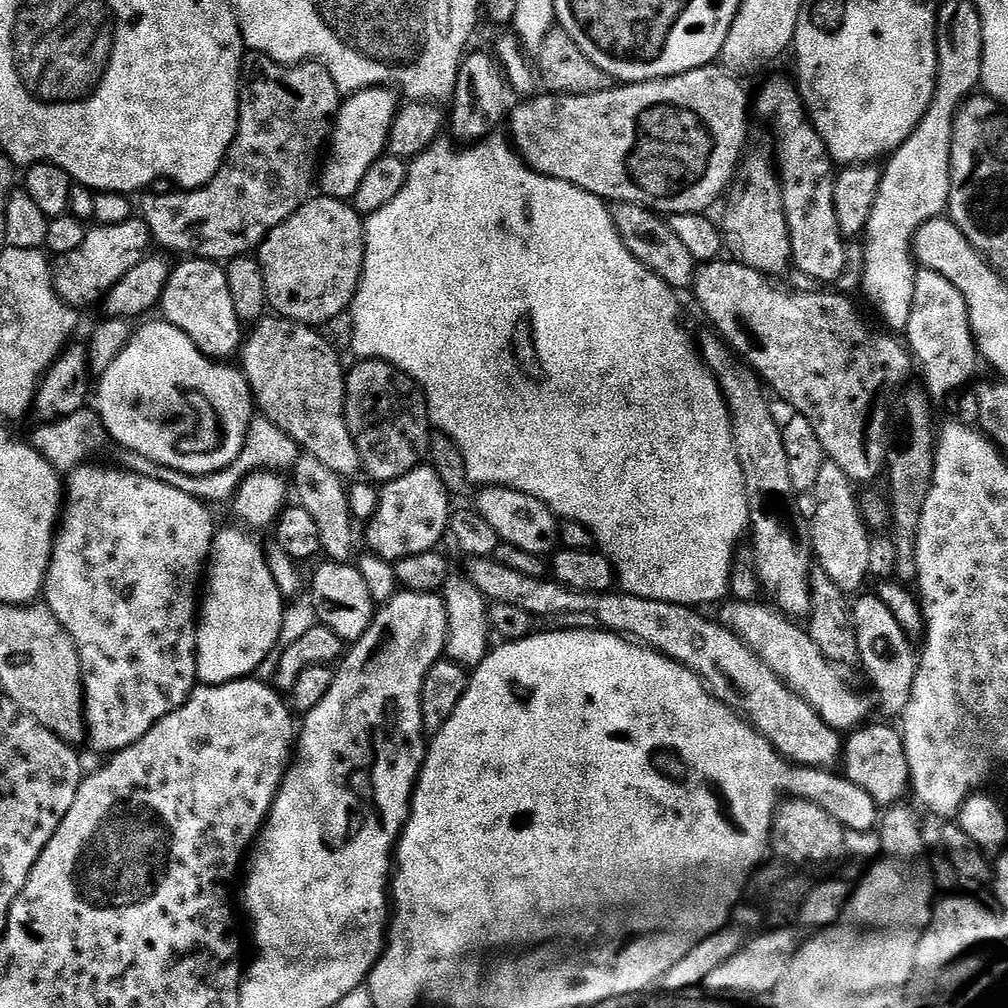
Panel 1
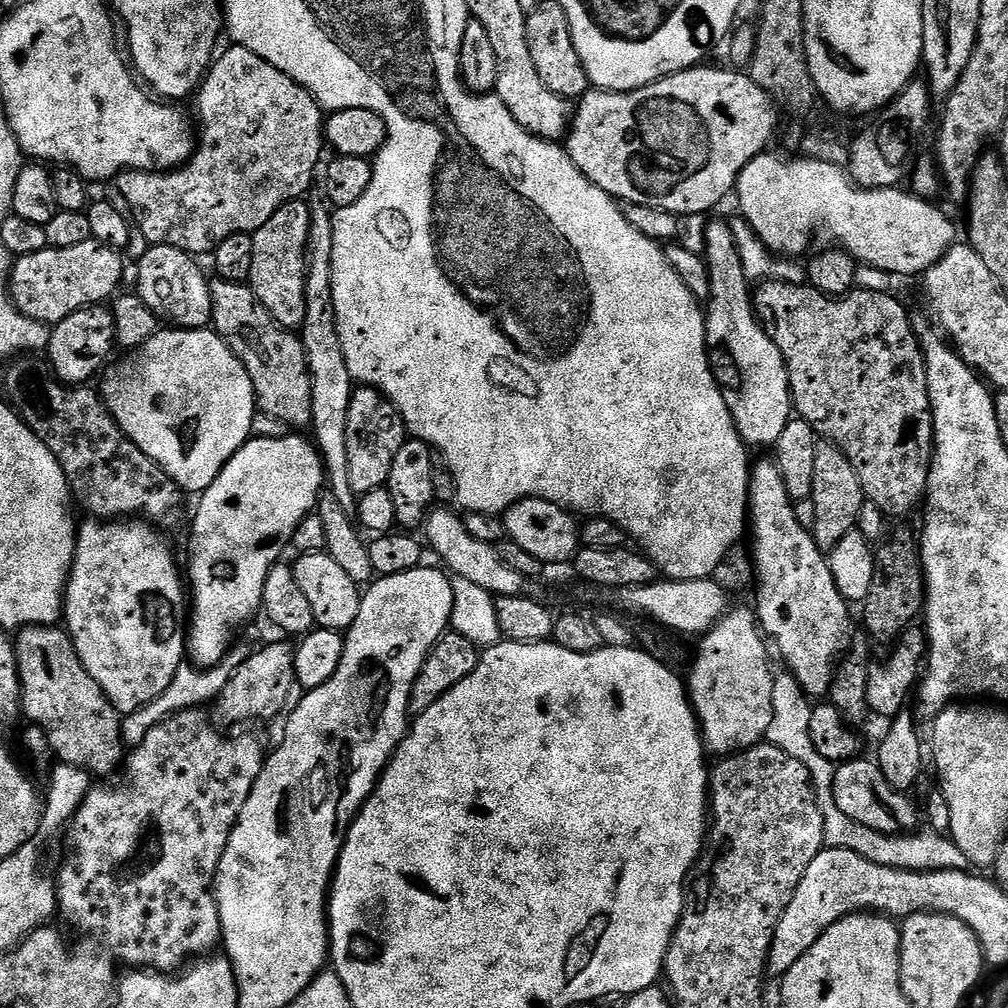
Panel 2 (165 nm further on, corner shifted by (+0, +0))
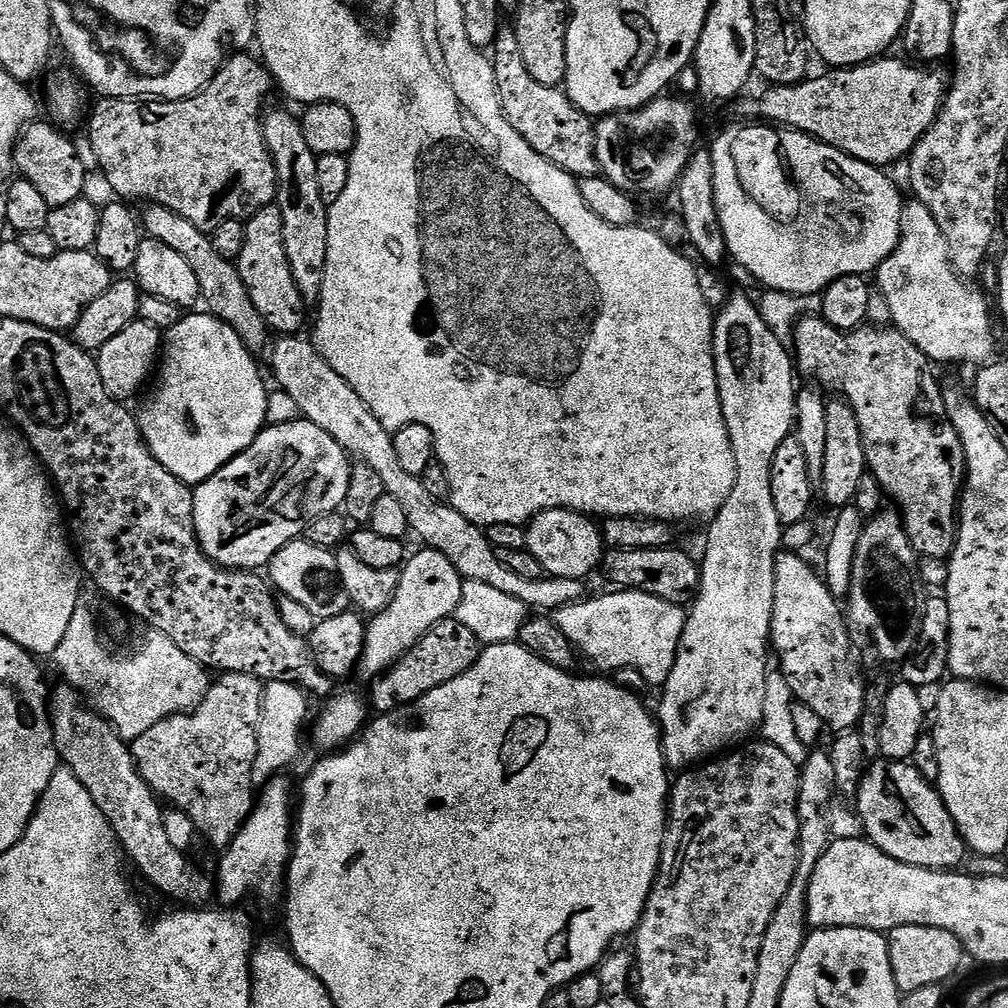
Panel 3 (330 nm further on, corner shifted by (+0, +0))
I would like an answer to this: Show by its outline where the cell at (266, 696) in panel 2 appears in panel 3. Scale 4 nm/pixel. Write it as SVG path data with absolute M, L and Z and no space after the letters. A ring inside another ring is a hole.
M225 672L209 683L208 693L192 711L180 712L158 722L158 726L150 726L146 734L130 744L140 777L152 787L161 801L169 800L174 807L181 808L217 850L231 846L232 839L240 832L240 827L248 820L254 807L252 771L258 754L265 687L265 681L250 674Z

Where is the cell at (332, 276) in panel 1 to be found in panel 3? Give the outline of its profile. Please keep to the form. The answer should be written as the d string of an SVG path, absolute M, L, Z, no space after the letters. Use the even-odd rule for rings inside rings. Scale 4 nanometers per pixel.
M275 202L249 216L244 229L246 242L242 254L235 260L242 282L254 302L254 310L262 314L266 326L280 336L291 336L301 331L306 305L298 286L294 286L294 274L290 274L290 262L286 258L286 246L282 242L282 210Z

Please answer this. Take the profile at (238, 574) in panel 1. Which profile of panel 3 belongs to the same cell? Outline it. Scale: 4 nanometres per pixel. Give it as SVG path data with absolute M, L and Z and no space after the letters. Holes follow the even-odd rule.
M297 418L286 422L285 424L273 424L265 427L254 438L254 442L246 449L245 452L239 452L226 466L222 466L215 472L210 479L205 480L202 484L195 485L192 497L194 498L194 526L196 527L196 537L202 546L202 550L216 564L220 564L223 568L234 568L237 570L260 570L263 569L274 558L274 554L278 550L282 550L282 546L286 546L292 540L299 540L303 537L304 531L310 526L310 522L314 518L318 518L322 514L330 514L337 511L343 505L346 498L346 490L350 486L350 474L353 465L350 461L349 453L345 452L342 446L338 446L338 442L334 442L334 438L330 438L330 434L326 434L326 430L321 430L318 426L314 426L314 422Z

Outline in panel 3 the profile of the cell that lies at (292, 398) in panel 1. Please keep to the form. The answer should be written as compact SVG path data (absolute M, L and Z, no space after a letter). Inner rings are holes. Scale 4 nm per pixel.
M148 204L145 209L145 212L142 212L143 231L153 240L166 242L166 246L170 246L170 250L176 251L193 268L195 276L198 277L203 307L208 307L205 309L211 315L226 322L226 326L230 326L230 330L234 330L234 334L238 334L238 338L242 338L244 345L253 354L260 354L264 347L265 351L270 344L270 339L268 340L270 329L266 326L262 314L258 314L258 310L254 310L254 302L250 302L250 294L242 282L235 263L222 258L222 254L218 254L218 250L214 250L211 235L198 226L194 226L194 222L186 222L186 218L182 218L182 214L174 214L174 210L161 204Z

